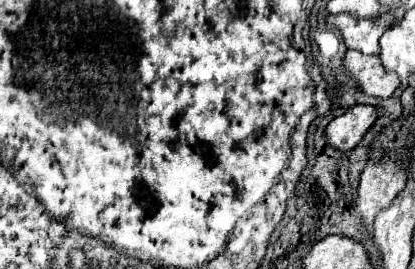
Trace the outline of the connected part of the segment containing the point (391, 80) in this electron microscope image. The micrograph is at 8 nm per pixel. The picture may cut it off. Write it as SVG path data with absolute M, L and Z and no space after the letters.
M347 50L343 56L343 68L363 94L389 98L397 88L397 76L381 68L379 56L365 56L357 50Z

